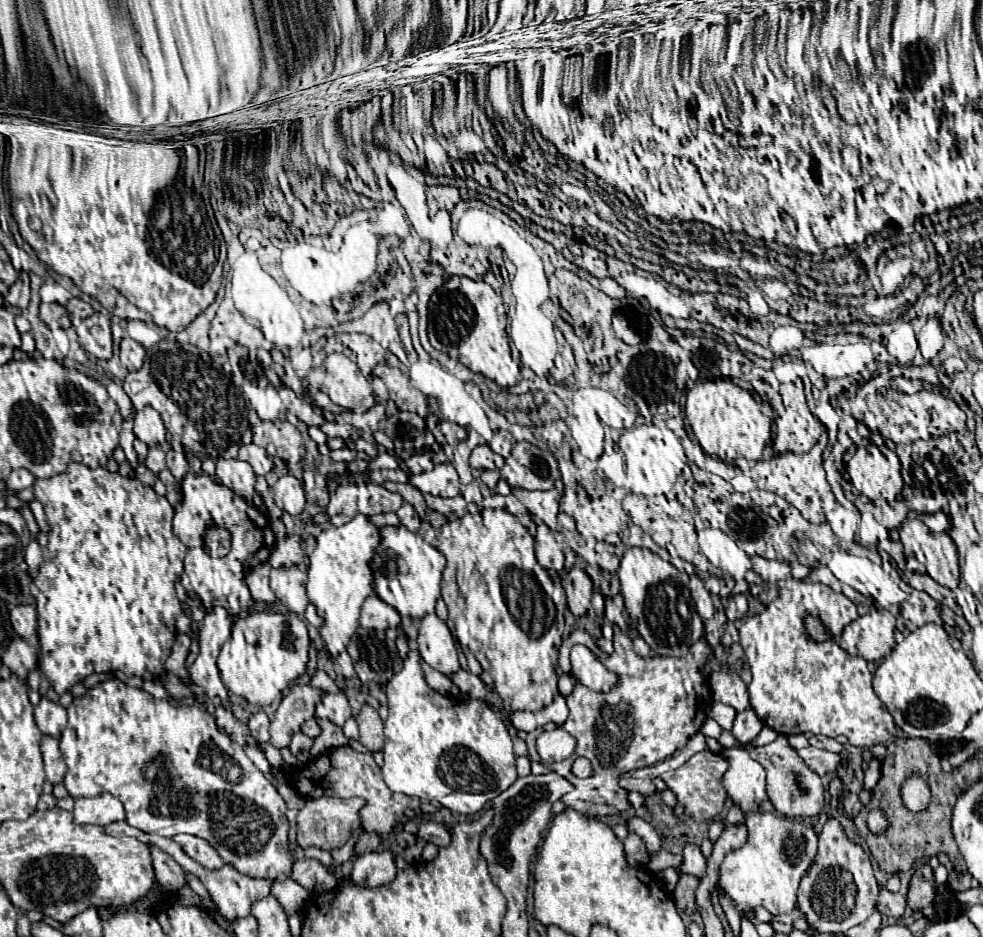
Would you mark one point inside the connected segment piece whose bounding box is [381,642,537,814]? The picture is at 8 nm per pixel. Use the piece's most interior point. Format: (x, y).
(458, 751)

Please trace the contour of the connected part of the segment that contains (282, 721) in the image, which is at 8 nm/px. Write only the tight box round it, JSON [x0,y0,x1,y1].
[271,684,321,748]

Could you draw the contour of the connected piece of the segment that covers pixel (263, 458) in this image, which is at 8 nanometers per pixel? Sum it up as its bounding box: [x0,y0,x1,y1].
[239,444,273,476]

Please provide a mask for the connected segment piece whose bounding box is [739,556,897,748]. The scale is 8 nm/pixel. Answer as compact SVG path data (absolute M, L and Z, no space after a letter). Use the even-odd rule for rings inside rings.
M753 558L753 570L761 574L763 578L773 578L779 586L779 598L773 600L765 612L747 618L741 628L741 646L745 650L747 662L751 666L753 680L747 686L749 690L749 704L755 710L755 714L769 726L775 728L779 734L823 734L829 738L837 738L839 734L849 738L849 744L859 748L869 748L875 744L885 744L891 740L897 732L897 726L883 706L883 702L877 698L877 694L871 688L871 672L867 668L867 662L861 656L849 656L841 646L835 642L811 642L807 640L803 632L803 616L817 614L827 624L831 634L841 634L843 626L857 620L857 606L843 594L833 592L829 586L823 586L819 582L799 582L791 576L791 566L777 560L765 560L765 558Z

